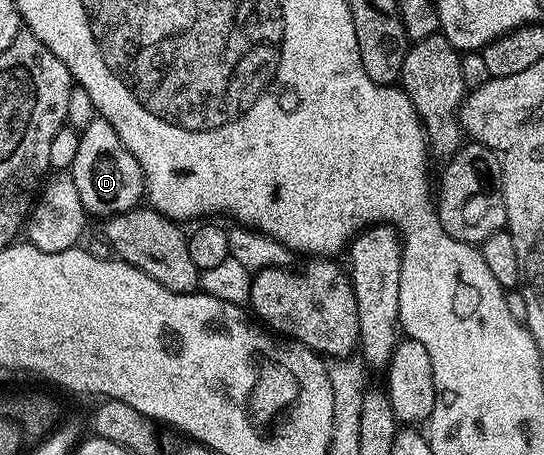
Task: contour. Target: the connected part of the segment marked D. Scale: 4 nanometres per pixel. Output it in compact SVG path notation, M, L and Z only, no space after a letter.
M94 118L87 127L80 129L79 150L71 169L75 187L86 213L90 217L108 218L129 212L142 203L145 191L145 177L136 158L123 146L115 126L111 122Z

